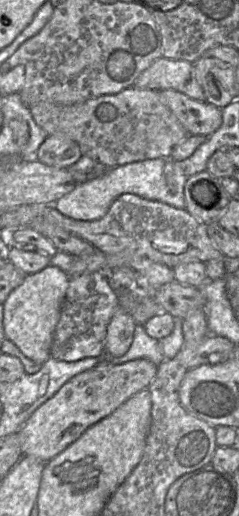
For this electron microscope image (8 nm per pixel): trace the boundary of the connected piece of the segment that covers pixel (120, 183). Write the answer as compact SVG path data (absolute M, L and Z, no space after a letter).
M155 158L115 166L102 176L79 183L71 192L62 196L52 205L64 216L84 221L101 219L117 197L128 193L147 200L163 202L178 209L185 209L184 192L172 194L168 189L164 174L166 161L163 158Z

